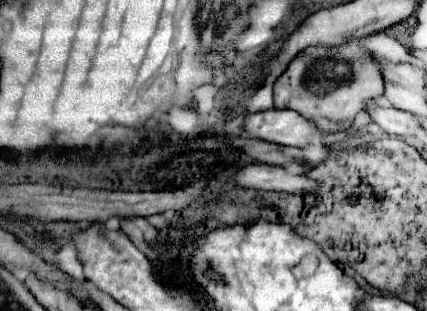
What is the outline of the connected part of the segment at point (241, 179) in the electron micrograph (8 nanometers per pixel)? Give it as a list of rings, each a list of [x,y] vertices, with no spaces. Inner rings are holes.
[[[253,163],[243,167],[233,181],[241,187],[253,187],[253,189],[265,189],[265,191],[285,191],[285,193],[313,193],[321,185],[313,181],[307,175],[293,175],[291,171],[277,167],[277,165],[265,165],[265,163]]]

